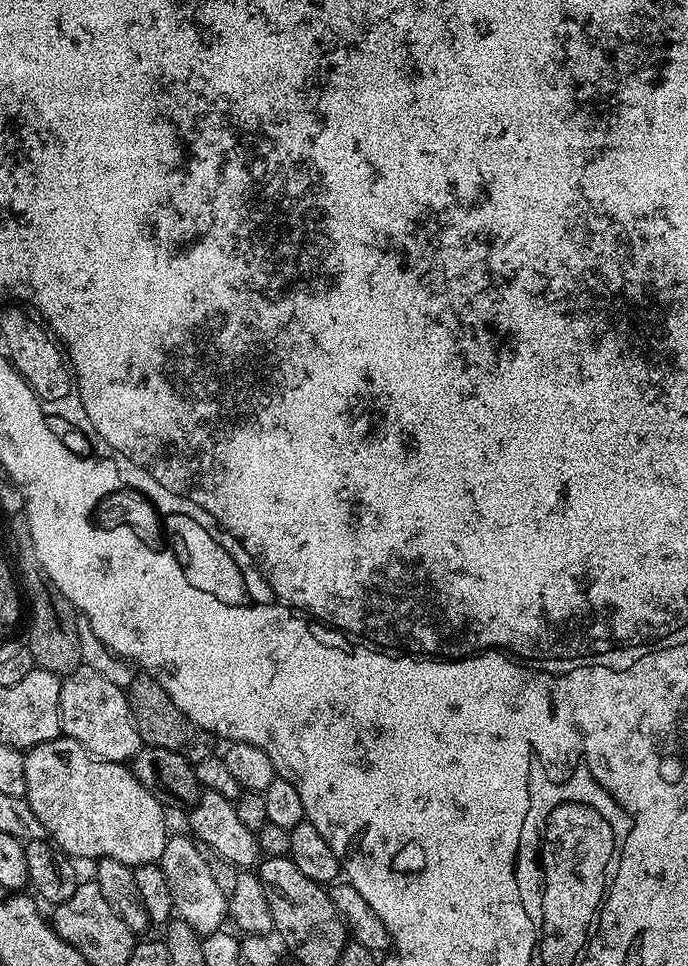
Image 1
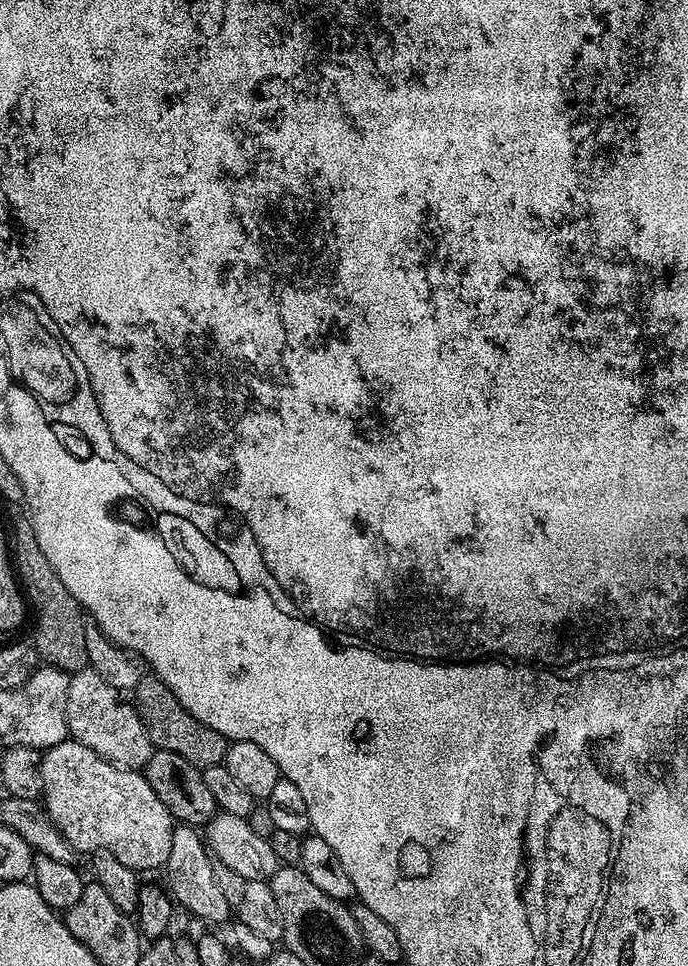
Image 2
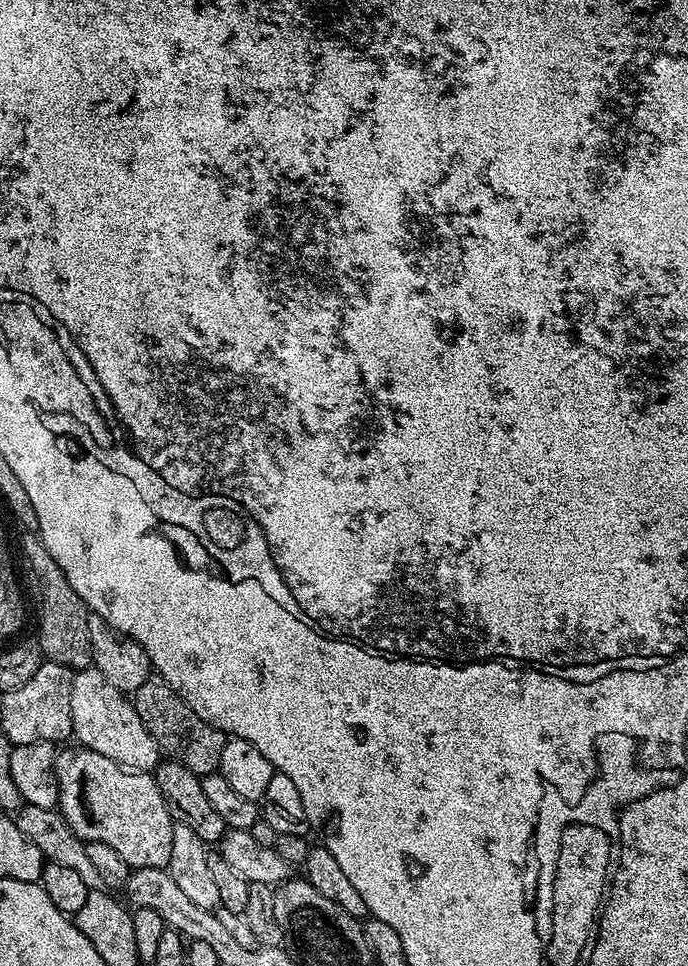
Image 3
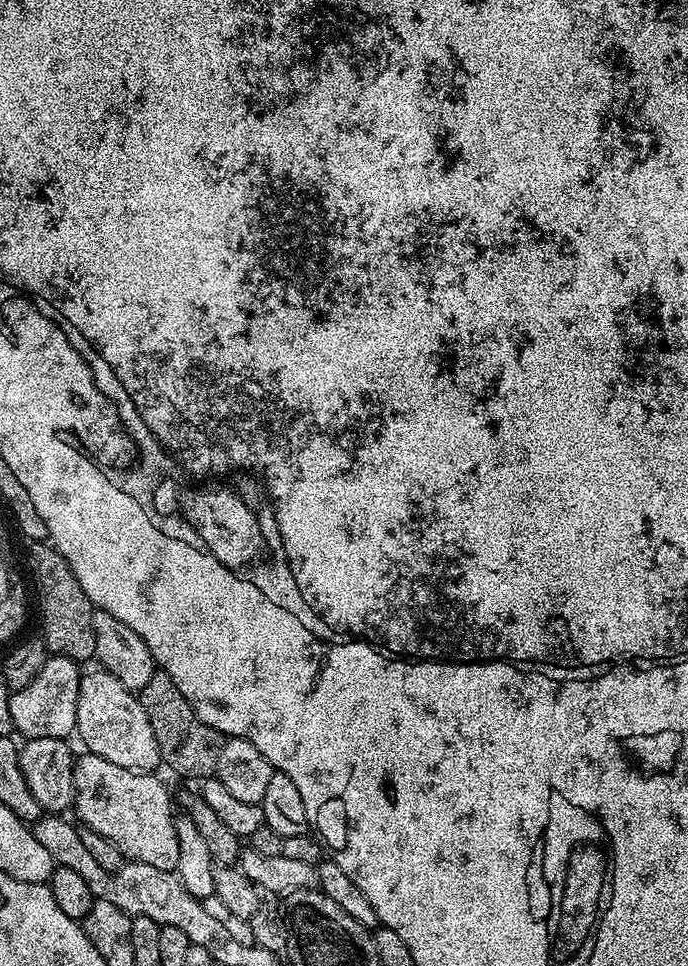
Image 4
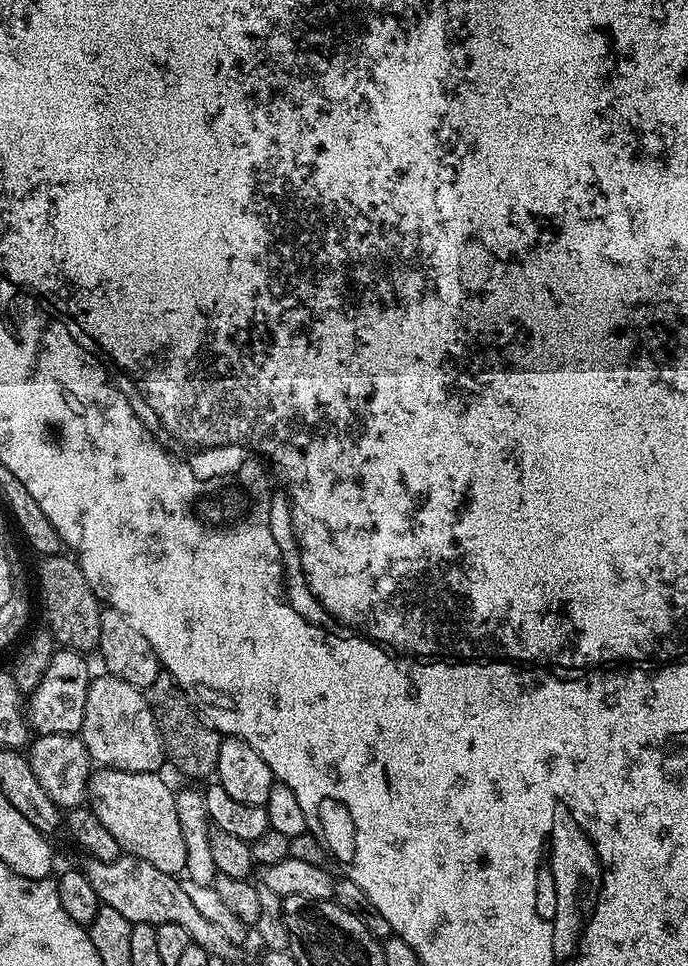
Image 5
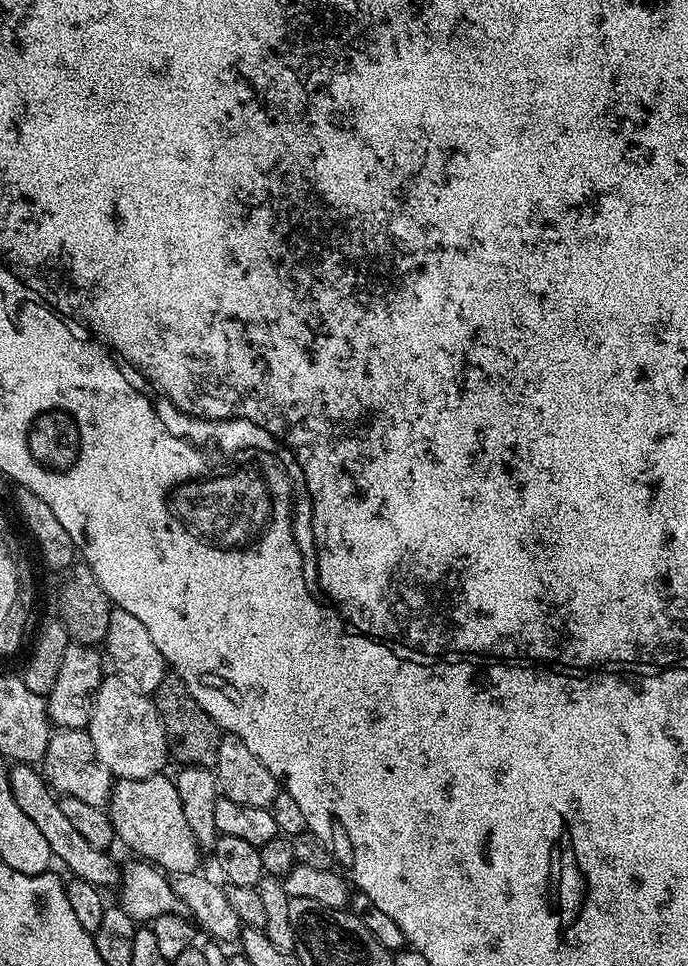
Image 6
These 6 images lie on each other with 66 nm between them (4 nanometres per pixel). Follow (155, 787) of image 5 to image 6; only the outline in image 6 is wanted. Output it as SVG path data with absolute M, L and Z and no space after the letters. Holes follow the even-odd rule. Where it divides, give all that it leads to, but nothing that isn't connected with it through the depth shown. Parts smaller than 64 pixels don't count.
M167 775L151 776L141 780L117 779L112 785L112 796L106 811L112 820L115 839L132 852L137 852L141 861L147 862L165 873L177 876L190 874L199 869L202 849L194 838L194 832L186 823L182 811L182 798L178 798L175 779Z

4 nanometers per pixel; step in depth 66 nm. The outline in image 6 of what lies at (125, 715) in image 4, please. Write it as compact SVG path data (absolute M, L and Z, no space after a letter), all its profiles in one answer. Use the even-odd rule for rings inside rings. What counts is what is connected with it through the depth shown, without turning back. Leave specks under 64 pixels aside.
M114 674L105 675L101 679L96 697L92 699L92 713L86 731L90 734L90 742L94 742L94 754L98 754L98 758L112 772L113 777L121 780L141 780L159 776L165 771L164 763L169 763L166 730L151 696L143 696L138 694L138 690L130 690L130 686L126 686L126 682L122 682L122 678Z

